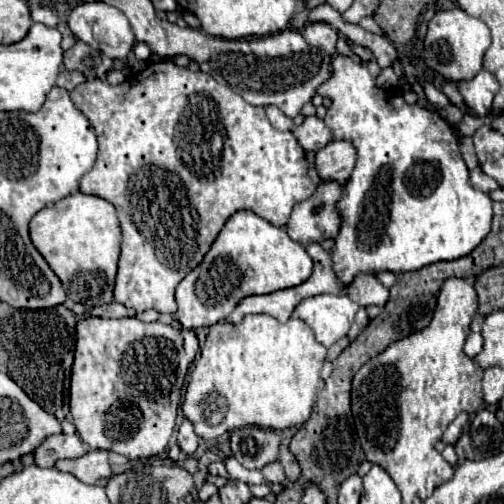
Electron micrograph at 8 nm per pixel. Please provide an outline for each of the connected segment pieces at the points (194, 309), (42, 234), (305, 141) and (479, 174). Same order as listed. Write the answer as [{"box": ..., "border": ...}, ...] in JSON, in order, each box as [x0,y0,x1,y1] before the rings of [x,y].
[{"box":[177,211,313,329],"border":[[[237,211],[233,213],[227,223],[223,225],[221,233],[217,235],[217,239],[213,241],[211,249],[207,251],[207,255],[203,257],[203,261],[199,263],[199,267],[195,267],[179,285],[177,285],[177,321],[187,327],[187,329],[197,329],[197,327],[209,327],[219,323],[221,319],[225,319],[233,307],[245,297],[245,295],[263,295],[263,293],[273,293],[279,289],[287,289],[287,287],[295,287],[301,285],[305,279],[309,279],[309,275],[313,273],[313,261],[307,255],[307,251],[303,249],[301,243],[293,241],[285,227],[275,227],[271,225],[267,219],[255,215],[253,211]]]},{"box":[29,191,121,307],"border":[[[75,191],[61,201],[41,209],[29,225],[31,241],[53,273],[61,279],[71,301],[95,307],[113,301],[113,285],[117,275],[121,227],[115,207],[97,197]]]},{"box":[293,115,331,153],"border":[[[315,115],[305,117],[305,121],[293,129],[293,135],[305,151],[313,151],[313,153],[331,141],[331,131],[325,127],[323,119],[317,119]]]},{"box":[469,167,499,193],"border":[[[481,167],[469,171],[469,181],[471,181],[471,187],[473,187],[473,189],[479,189],[479,191],[483,191],[483,193],[489,193],[489,191],[493,191],[493,189],[499,189],[497,181],[495,181],[493,177],[485,175],[485,173],[481,171]]]}]

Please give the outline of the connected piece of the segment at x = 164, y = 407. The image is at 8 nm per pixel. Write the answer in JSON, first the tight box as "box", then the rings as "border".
{"box":[69,317,197,459],"border":[[[137,317],[79,319],[69,389],[71,419],[79,437],[91,449],[115,451],[127,459],[163,453],[175,429],[181,389],[197,349],[195,333],[179,325],[143,323]]]}

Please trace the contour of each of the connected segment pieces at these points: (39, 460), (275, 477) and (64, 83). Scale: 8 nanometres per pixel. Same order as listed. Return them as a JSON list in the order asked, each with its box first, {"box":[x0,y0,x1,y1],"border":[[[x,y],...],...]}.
[{"box":[33,435,85,467],"border":[[[51,435],[35,451],[33,459],[39,467],[53,467],[57,459],[77,459],[85,455],[83,443],[77,435]]]},{"box":[261,461,287,485],"border":[[[273,461],[273,463],[265,465],[265,467],[261,469],[261,473],[263,473],[263,477],[265,477],[267,483],[281,483],[281,485],[287,483],[285,471],[283,471],[283,467],[281,467],[279,461]]]},{"box":[57,69,85,91],"border":[[[63,69],[63,71],[59,73],[57,85],[59,85],[59,87],[65,87],[67,91],[73,91],[73,87],[75,87],[75,85],[79,85],[79,83],[83,83],[83,81],[85,81],[85,77],[81,77],[81,75],[73,73],[73,71]]]}]

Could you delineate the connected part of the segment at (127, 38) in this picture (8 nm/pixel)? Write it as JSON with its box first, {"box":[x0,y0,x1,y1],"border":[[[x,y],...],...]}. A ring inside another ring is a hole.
{"box":[69,3,135,59],"border":[[[81,3],[69,15],[71,33],[111,59],[123,59],[135,45],[127,17],[107,3]]]}

